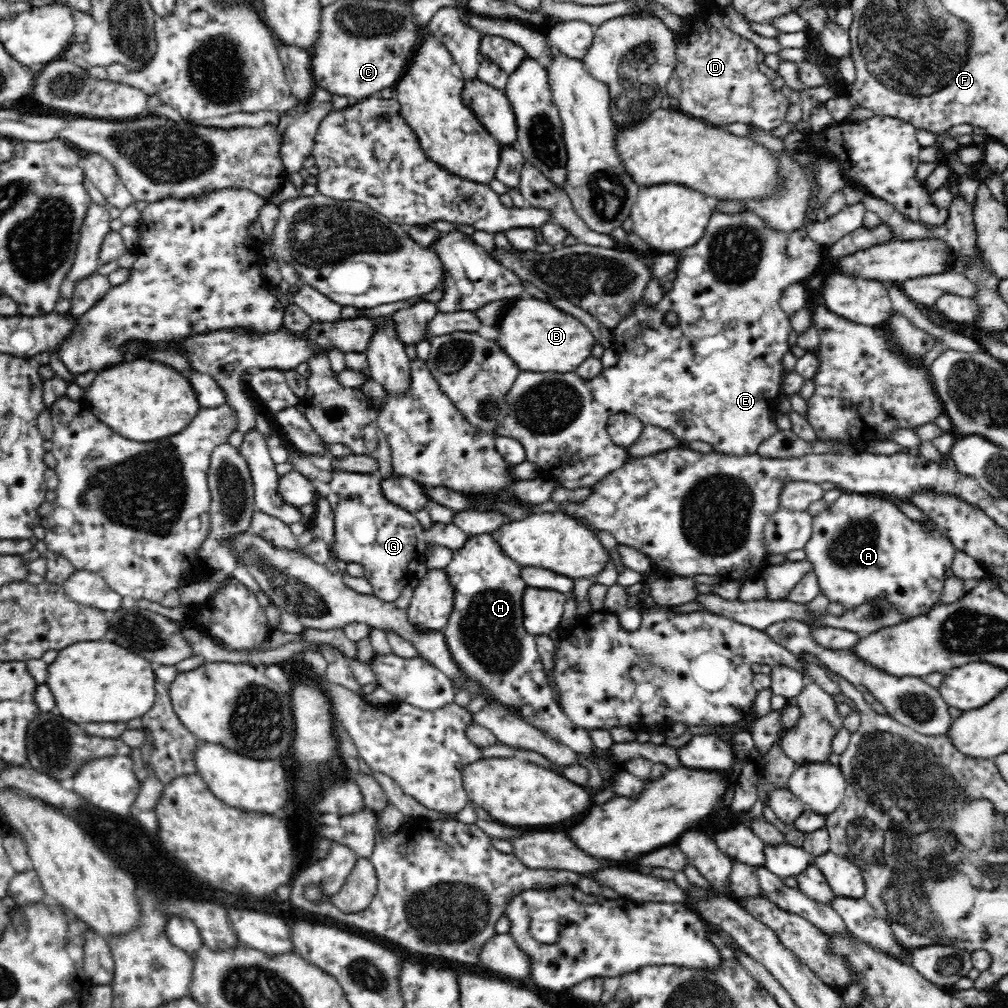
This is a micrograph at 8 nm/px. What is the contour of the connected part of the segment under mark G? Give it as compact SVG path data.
M332 470L332 478L325 487L326 498L334 511L335 525L333 548L328 550L329 560L360 564L364 568L364 578L373 588L373 595L392 603L412 582L414 575L408 568L410 562L424 562L434 544L446 546L453 552L460 550L469 536L454 524L434 523L431 528L424 529L414 514L386 498L381 481L375 473Z

